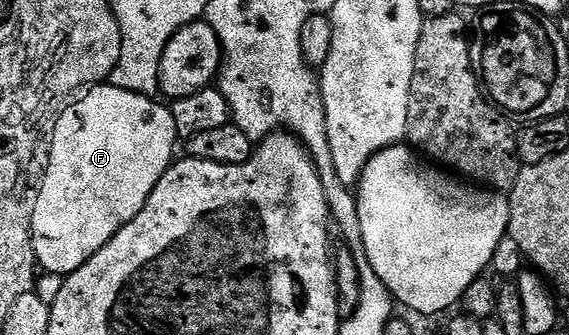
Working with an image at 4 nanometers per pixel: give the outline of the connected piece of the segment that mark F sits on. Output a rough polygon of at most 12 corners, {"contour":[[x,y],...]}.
{"contour":[[99,83],[58,114],[34,260],[74,273],[175,160],[161,103]]}

